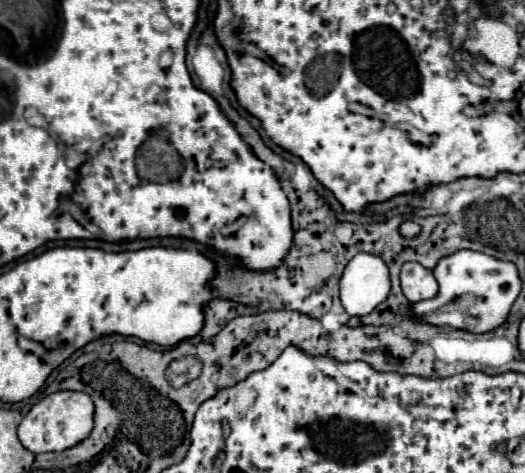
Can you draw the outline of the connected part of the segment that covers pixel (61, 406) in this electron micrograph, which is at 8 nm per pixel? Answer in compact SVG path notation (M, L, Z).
M58 391L44 397L28 411L28 415L22 419L18 427L18 437L22 445L32 453L62 451L74 447L78 441L84 441L88 437L92 429L92 415L94 415L94 405L86 393Z

